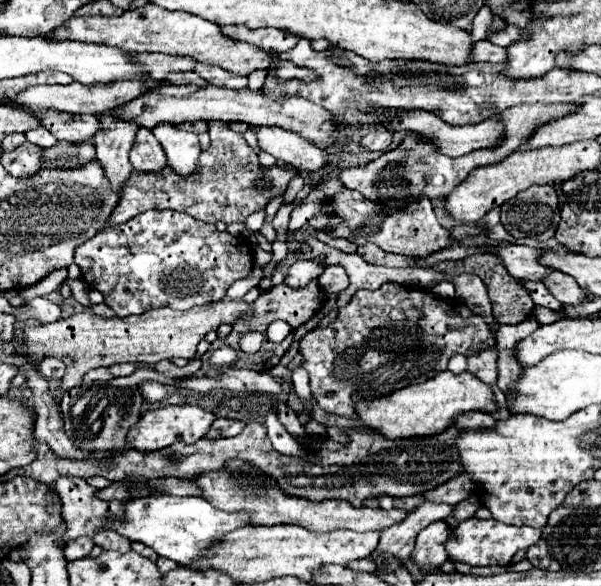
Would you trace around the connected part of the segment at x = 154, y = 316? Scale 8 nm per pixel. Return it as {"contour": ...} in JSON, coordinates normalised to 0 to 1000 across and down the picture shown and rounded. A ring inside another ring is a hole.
{"contour":[[[371,507],[361,517],[341,524],[321,524],[314,531],[288,527],[251,527],[238,538],[221,541],[165,541],[151,531],[125,534],[111,544],[98,544],[82,555],[42,558],[38,585],[52,614],[75,609],[98,609],[110,621],[110,637],[101,647],[101,664],[95,667],[95,684],[118,662],[135,657],[141,637],[165,626],[185,626],[191,619],[265,619],[288,609],[321,613],[328,606],[328,589],[348,565],[364,555],[388,555],[394,544],[418,538],[418,520],[408,510]]]}

